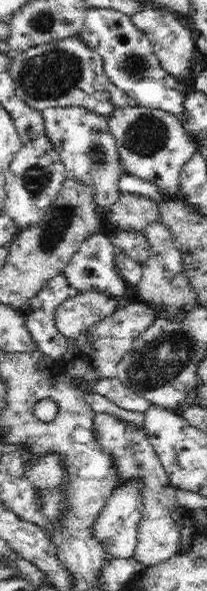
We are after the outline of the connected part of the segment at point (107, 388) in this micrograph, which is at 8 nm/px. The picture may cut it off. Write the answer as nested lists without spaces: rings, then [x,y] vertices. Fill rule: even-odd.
[[[116,377],[100,381],[100,384],[94,387],[94,392],[104,395],[112,403],[128,411],[145,412],[153,406],[151,401],[122,384]]]

